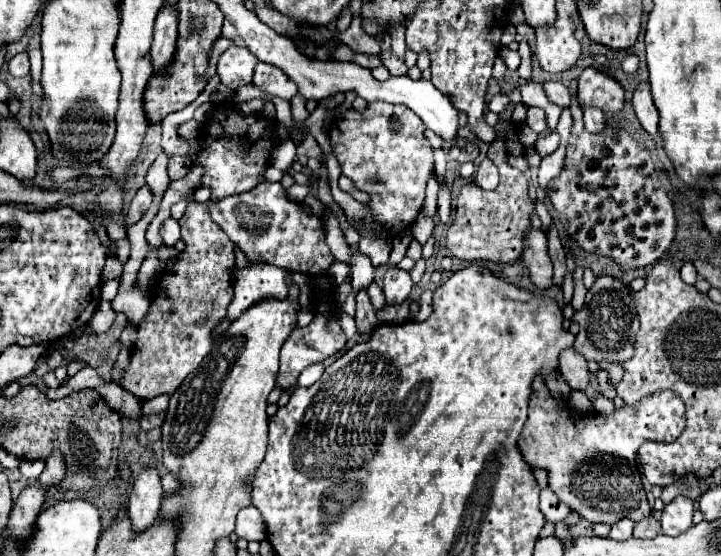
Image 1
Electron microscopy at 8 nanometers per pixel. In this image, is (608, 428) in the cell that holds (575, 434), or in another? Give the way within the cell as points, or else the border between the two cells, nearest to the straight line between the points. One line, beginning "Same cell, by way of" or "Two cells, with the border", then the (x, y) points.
Same cell, by way of (593, 436)

